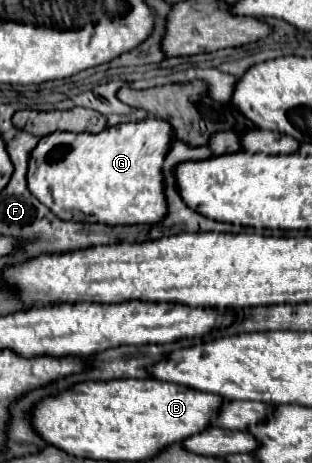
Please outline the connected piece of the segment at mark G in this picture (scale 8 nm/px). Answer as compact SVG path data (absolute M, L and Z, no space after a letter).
M146 118L140 122L118 124L100 134L70 134L54 132L38 142L30 156L28 188L48 206L60 220L70 222L100 222L108 226L156 224L166 218L166 194L162 192L162 162L174 142L174 130L166 120Z

